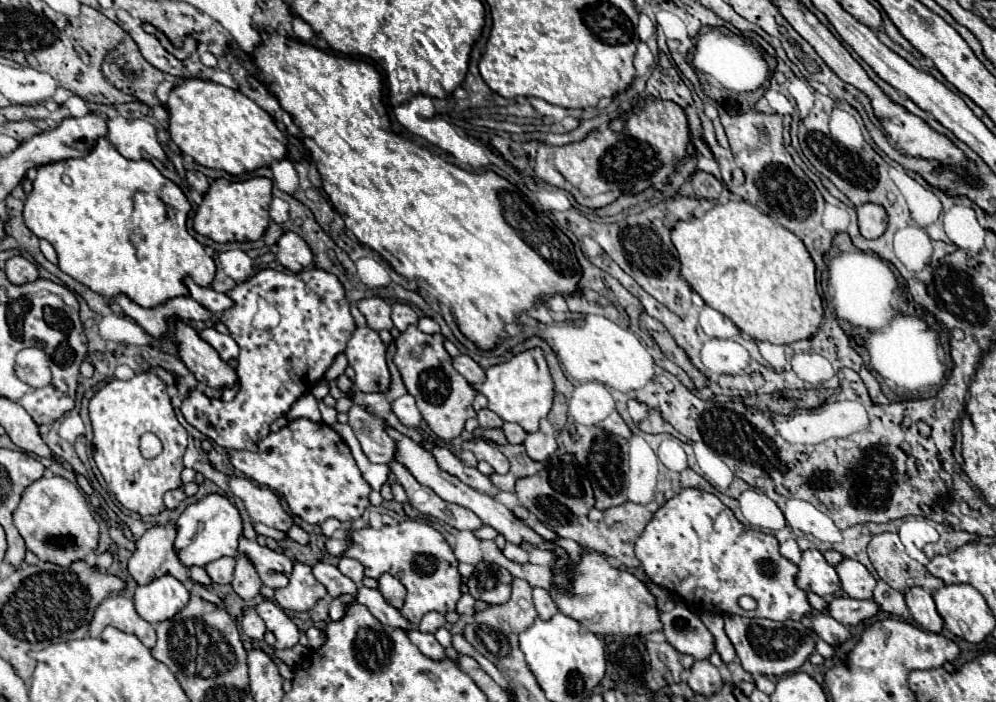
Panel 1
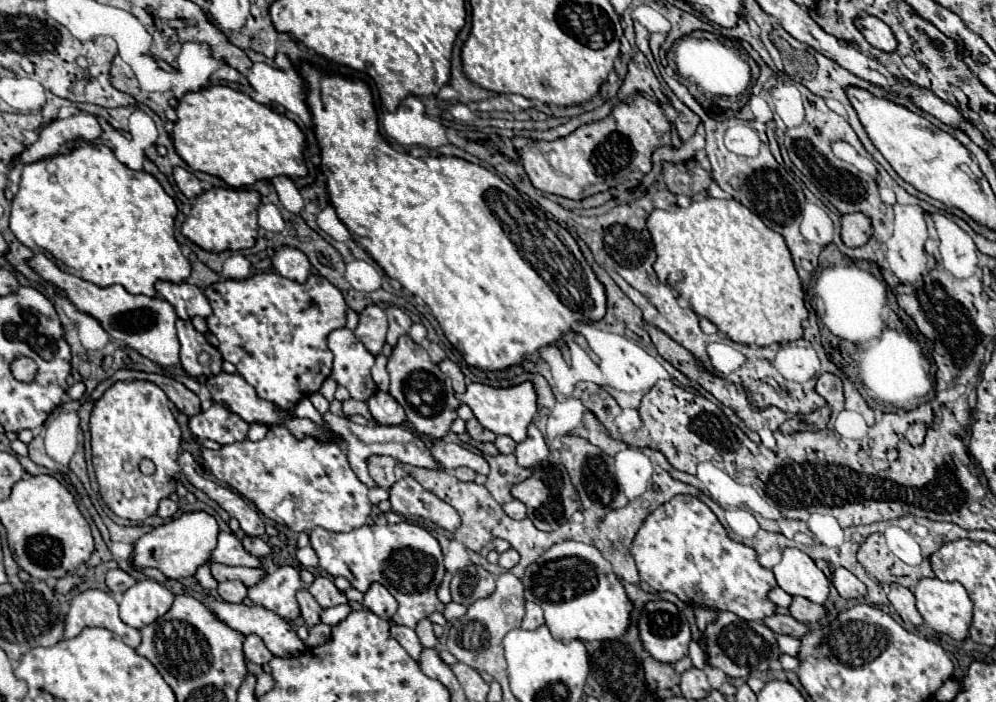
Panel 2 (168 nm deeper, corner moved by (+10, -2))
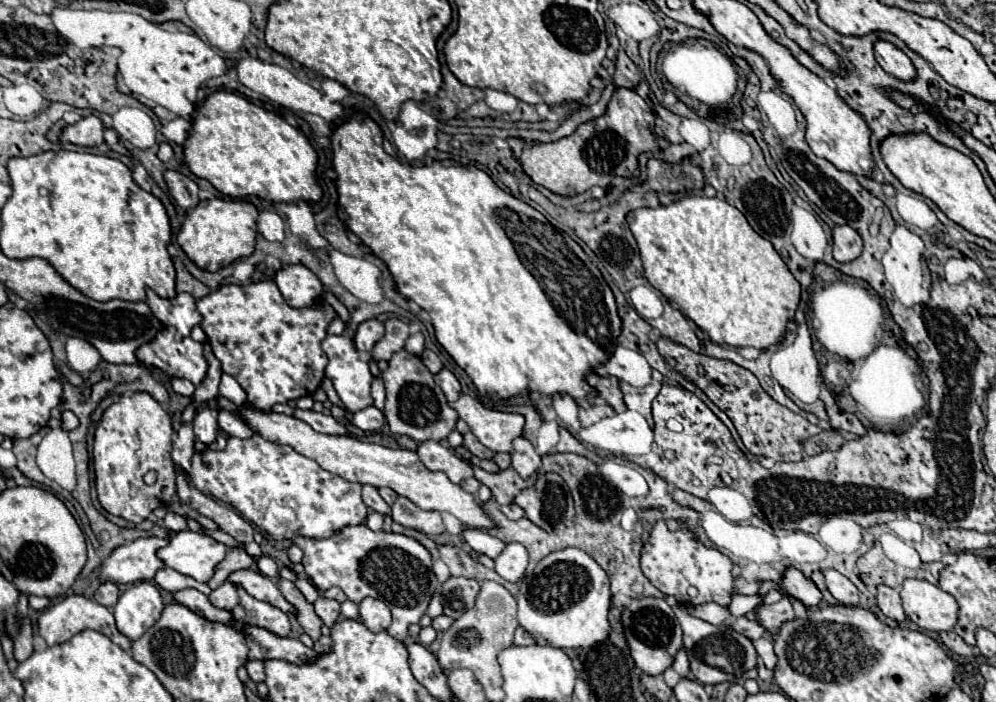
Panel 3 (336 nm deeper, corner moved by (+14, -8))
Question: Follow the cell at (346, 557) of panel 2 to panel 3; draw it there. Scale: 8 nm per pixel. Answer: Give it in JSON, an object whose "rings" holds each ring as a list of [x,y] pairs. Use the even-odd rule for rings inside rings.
{"rings":[[[357,524],[353,528],[343,528],[337,532],[337,536],[329,538],[297,536],[295,544],[303,550],[305,572],[319,592],[337,586],[351,602],[357,604],[365,596],[385,602],[393,614],[389,634],[399,642],[405,642],[407,626],[419,624],[431,596],[437,590],[437,578],[429,550],[405,534],[373,532],[365,524]]]}

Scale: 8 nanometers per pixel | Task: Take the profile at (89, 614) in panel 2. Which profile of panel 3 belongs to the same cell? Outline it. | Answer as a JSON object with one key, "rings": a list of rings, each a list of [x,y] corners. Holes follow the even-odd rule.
{"rings":[[[77,594],[67,596],[67,598],[63,598],[59,604],[47,608],[47,610],[41,614],[41,618],[39,618],[39,634],[45,638],[45,642],[47,642],[49,646],[63,644],[63,642],[71,640],[75,634],[79,634],[81,630],[87,630],[87,628],[105,634],[111,642],[115,642],[117,646],[121,646],[125,652],[131,650],[131,640],[129,640],[127,636],[123,636],[123,634],[117,630],[113,612],[111,612],[109,608],[105,608],[103,604],[99,604],[99,602],[95,602],[95,600],[89,600],[89,598],[85,598],[85,596],[77,596]]]}

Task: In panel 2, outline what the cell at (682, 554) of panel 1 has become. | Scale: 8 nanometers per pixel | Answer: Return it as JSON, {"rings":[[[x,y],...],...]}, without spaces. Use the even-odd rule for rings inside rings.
{"rings":[[[675,496],[667,504],[659,506],[639,528],[631,552],[643,582],[657,592],[673,592],[679,600],[691,606],[729,610],[743,620],[763,620],[765,616],[773,614],[773,604],[767,600],[767,592],[777,586],[773,572],[759,566],[753,548],[731,540],[709,506],[693,496]]]}

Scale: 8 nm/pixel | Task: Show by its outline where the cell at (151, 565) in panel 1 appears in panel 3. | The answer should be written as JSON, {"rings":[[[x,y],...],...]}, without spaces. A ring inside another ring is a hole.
{"rings":[[[103,582],[95,592],[95,600],[107,608],[113,608],[117,604],[117,598],[119,598],[119,588],[115,582]]]}

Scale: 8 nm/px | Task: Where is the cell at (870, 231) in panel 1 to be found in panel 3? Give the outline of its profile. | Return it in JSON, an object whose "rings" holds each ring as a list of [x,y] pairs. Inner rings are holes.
{"rings":[[[835,226],[833,228],[833,256],[839,262],[851,262],[861,254],[863,240],[859,232],[851,226]]]}

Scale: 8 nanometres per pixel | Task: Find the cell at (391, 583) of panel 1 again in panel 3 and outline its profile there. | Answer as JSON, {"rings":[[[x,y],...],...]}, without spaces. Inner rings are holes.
{"rings":[[[365,598],[359,604],[359,614],[361,614],[363,624],[373,632],[387,630],[391,624],[391,612],[389,612],[387,604],[377,598]]]}

